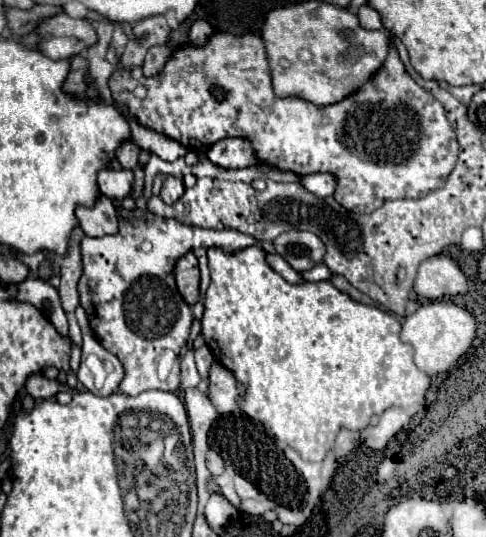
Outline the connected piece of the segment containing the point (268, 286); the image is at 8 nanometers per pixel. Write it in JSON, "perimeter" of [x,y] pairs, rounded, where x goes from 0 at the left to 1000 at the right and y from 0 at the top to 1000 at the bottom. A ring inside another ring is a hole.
{"perimeter":[[[533,456],[512,460],[512,464],[500,464],[500,467],[479,471],[479,475],[467,475],[455,464],[434,460],[426,467],[426,479],[430,479],[430,501],[434,501],[434,531],[430,531],[426,546],[422,546],[422,583],[418,583],[418,594],[414,594],[414,624],[422,628],[422,639],[438,650],[438,657],[447,661],[447,669],[467,687],[475,687],[479,698],[484,698],[484,706],[492,709],[492,717],[504,721],[504,728],[500,728],[500,736],[492,743],[496,765],[508,769],[512,777],[537,784],[562,806],[574,840],[580,840],[582,847],[603,862],[607,873],[621,886],[644,886],[646,898],[663,890],[665,855],[685,836],[689,814],[702,803],[702,795],[706,799],[718,799],[718,803],[743,803],[743,799],[751,799],[759,791],[759,780],[767,773],[784,773],[784,769],[792,769],[805,758],[842,762],[842,758],[850,758],[850,754],[858,754],[858,750],[866,750],[874,743],[874,732],[883,724],[887,702],[883,698],[870,698],[854,683],[854,676],[850,676],[850,646],[842,639],[829,639],[821,631],[821,609],[825,609],[825,601],[813,594],[813,587],[805,587],[796,579],[784,579],[776,572],[759,572],[759,568],[747,568],[747,564],[735,564],[735,561],[718,557],[714,549],[706,549],[702,542],[693,542],[677,523],[619,527],[619,531],[591,527],[574,508],[566,508],[553,497],[553,490],[545,482],[545,467]]]}

